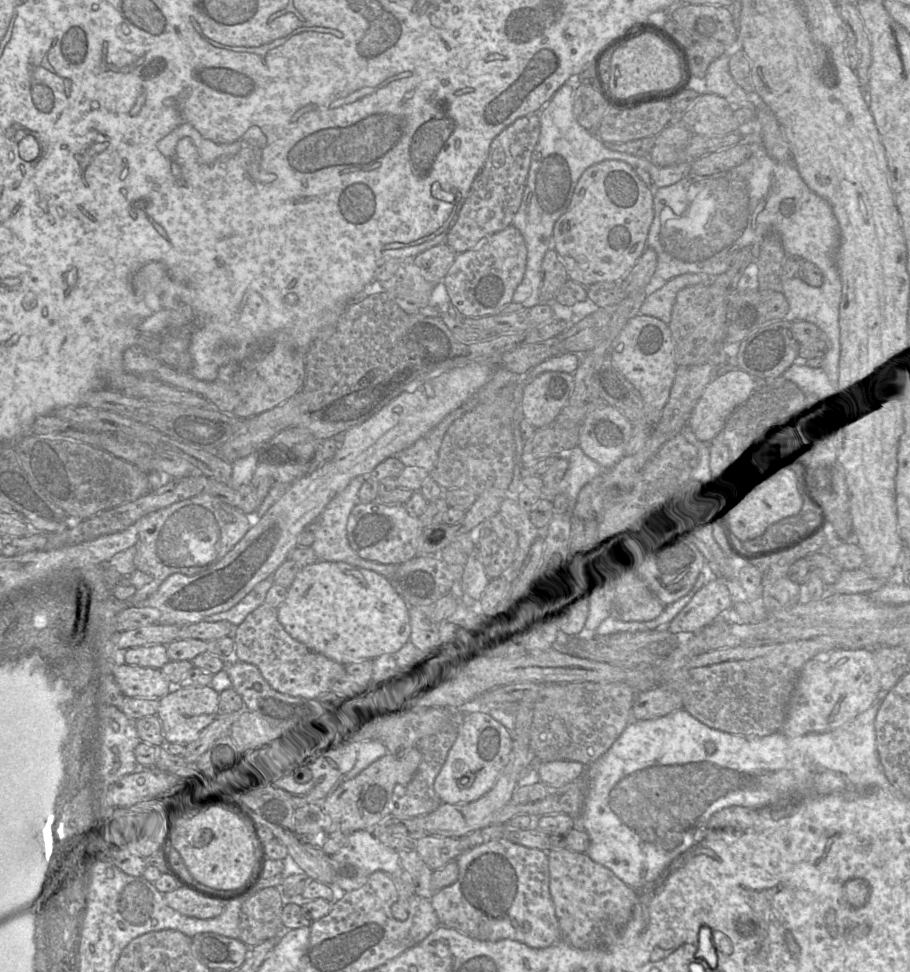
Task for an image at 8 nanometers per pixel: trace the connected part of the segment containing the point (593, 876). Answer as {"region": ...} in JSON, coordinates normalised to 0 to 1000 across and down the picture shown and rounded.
{"region":[[[623,872],[600,878],[603,884],[604,921],[615,953],[616,967],[640,977],[673,974],[695,943],[700,917],[685,908],[668,893],[653,887],[644,878]]]}

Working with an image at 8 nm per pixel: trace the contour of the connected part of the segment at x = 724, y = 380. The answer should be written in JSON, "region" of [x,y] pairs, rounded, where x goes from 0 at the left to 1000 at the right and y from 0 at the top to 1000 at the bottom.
{"region":[[[814,380],[788,386],[773,402],[757,430],[756,437],[765,451],[780,457],[793,442],[802,426],[823,410],[829,398],[830,389]]]}

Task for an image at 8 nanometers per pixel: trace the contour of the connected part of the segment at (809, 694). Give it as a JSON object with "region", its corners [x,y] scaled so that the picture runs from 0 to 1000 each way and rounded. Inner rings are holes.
{"region":[[[919,667],[903,672],[881,686],[857,753],[870,759],[916,752],[957,727],[967,711],[959,668]]]}

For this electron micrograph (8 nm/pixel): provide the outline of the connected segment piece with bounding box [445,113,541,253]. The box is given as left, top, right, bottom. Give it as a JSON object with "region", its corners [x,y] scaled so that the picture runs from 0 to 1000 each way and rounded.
{"region":[[[592,116],[580,117],[567,122],[541,144],[533,169],[522,183],[489,247],[501,260],[524,254],[541,241],[563,230],[574,207],[593,132]]]}

